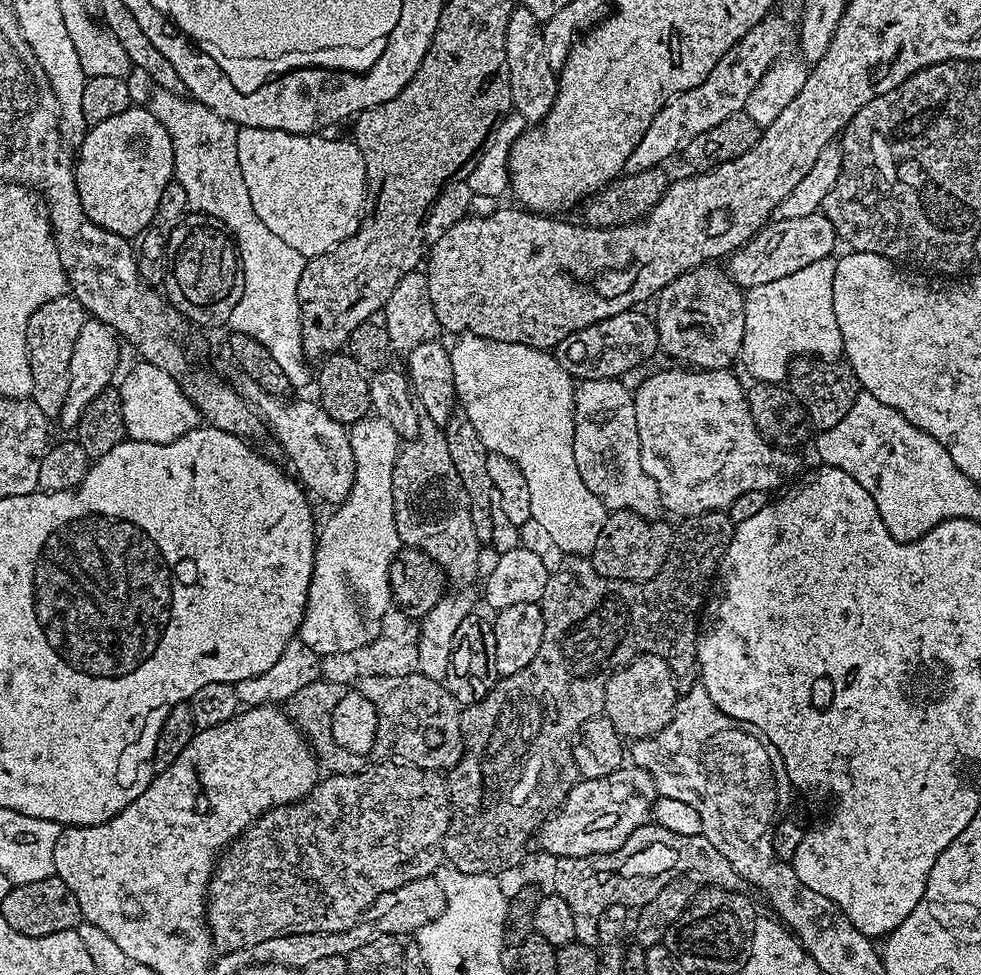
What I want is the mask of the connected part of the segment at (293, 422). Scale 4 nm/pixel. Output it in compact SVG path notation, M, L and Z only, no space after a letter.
M267 394L259 398L258 411L270 425L270 432L280 439L281 446L288 451L293 466L301 476L299 479L303 487L315 499L317 496L331 506L343 504L344 499L352 493L352 483L356 477L349 429L330 418L330 414L326 414L315 399L292 400Z

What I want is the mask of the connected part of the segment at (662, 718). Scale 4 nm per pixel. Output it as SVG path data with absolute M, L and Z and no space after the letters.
M636 656L617 667L606 682L603 715L608 717L621 737L635 742L657 736L670 723L676 712L677 699L678 685L667 660L660 656Z

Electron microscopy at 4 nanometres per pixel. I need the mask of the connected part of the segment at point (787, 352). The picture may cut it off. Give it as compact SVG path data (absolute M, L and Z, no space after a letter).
M814 258L810 266L802 266L802 270L794 270L786 278L778 278L774 282L766 282L766 286L754 286L747 289L744 298L744 337L740 347L739 359L744 360L744 368L756 382L780 384L788 376L788 367L795 356L821 356L824 362L840 360L844 355L842 332L838 330L838 322L834 318L832 302L832 278L836 269L836 260L820 260Z

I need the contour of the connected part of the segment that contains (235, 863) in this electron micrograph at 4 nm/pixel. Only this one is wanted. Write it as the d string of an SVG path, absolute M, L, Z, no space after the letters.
M376 762L373 765L373 768L368 768L357 776L352 776L353 774L325 775L310 795L305 796L303 800L294 801L293 804L283 804L265 812L241 836L236 837L227 848L223 849L212 873L212 881L208 884L208 900L211 903L206 908L208 927L212 930L215 947L221 953L242 950L246 946L266 942L266 938L278 938L290 934L314 934L315 932L345 932L353 928L355 924L361 923L365 919L364 911L371 904L375 905L381 896L393 892L395 888L406 886L406 882L426 878L437 871L435 868L444 860L444 835L448 829L450 815L450 797L445 777L439 771L418 768L407 762Z

